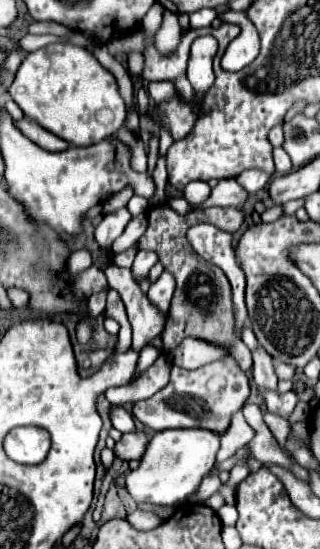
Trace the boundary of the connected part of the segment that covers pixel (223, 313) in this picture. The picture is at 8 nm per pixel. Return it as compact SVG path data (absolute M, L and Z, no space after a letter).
M155 204L147 212L149 228L141 236L141 248L151 248L159 254L159 262L165 266L165 270L173 272L177 288L171 300L171 310L167 316L167 324L161 332L161 350L165 354L173 352L181 340L193 336L205 342L211 342L223 350L229 352L231 358L237 360L239 368L243 372L251 370L251 350L243 344L243 340L237 336L235 330L235 314L233 314L233 300L231 300L231 286L227 276L221 268L207 264L193 252L191 244L187 242L187 228L191 228L195 222L207 222L215 224L221 230L235 232L243 224L243 212L235 208L207 208L207 210L193 210L189 214L177 214L167 204Z

